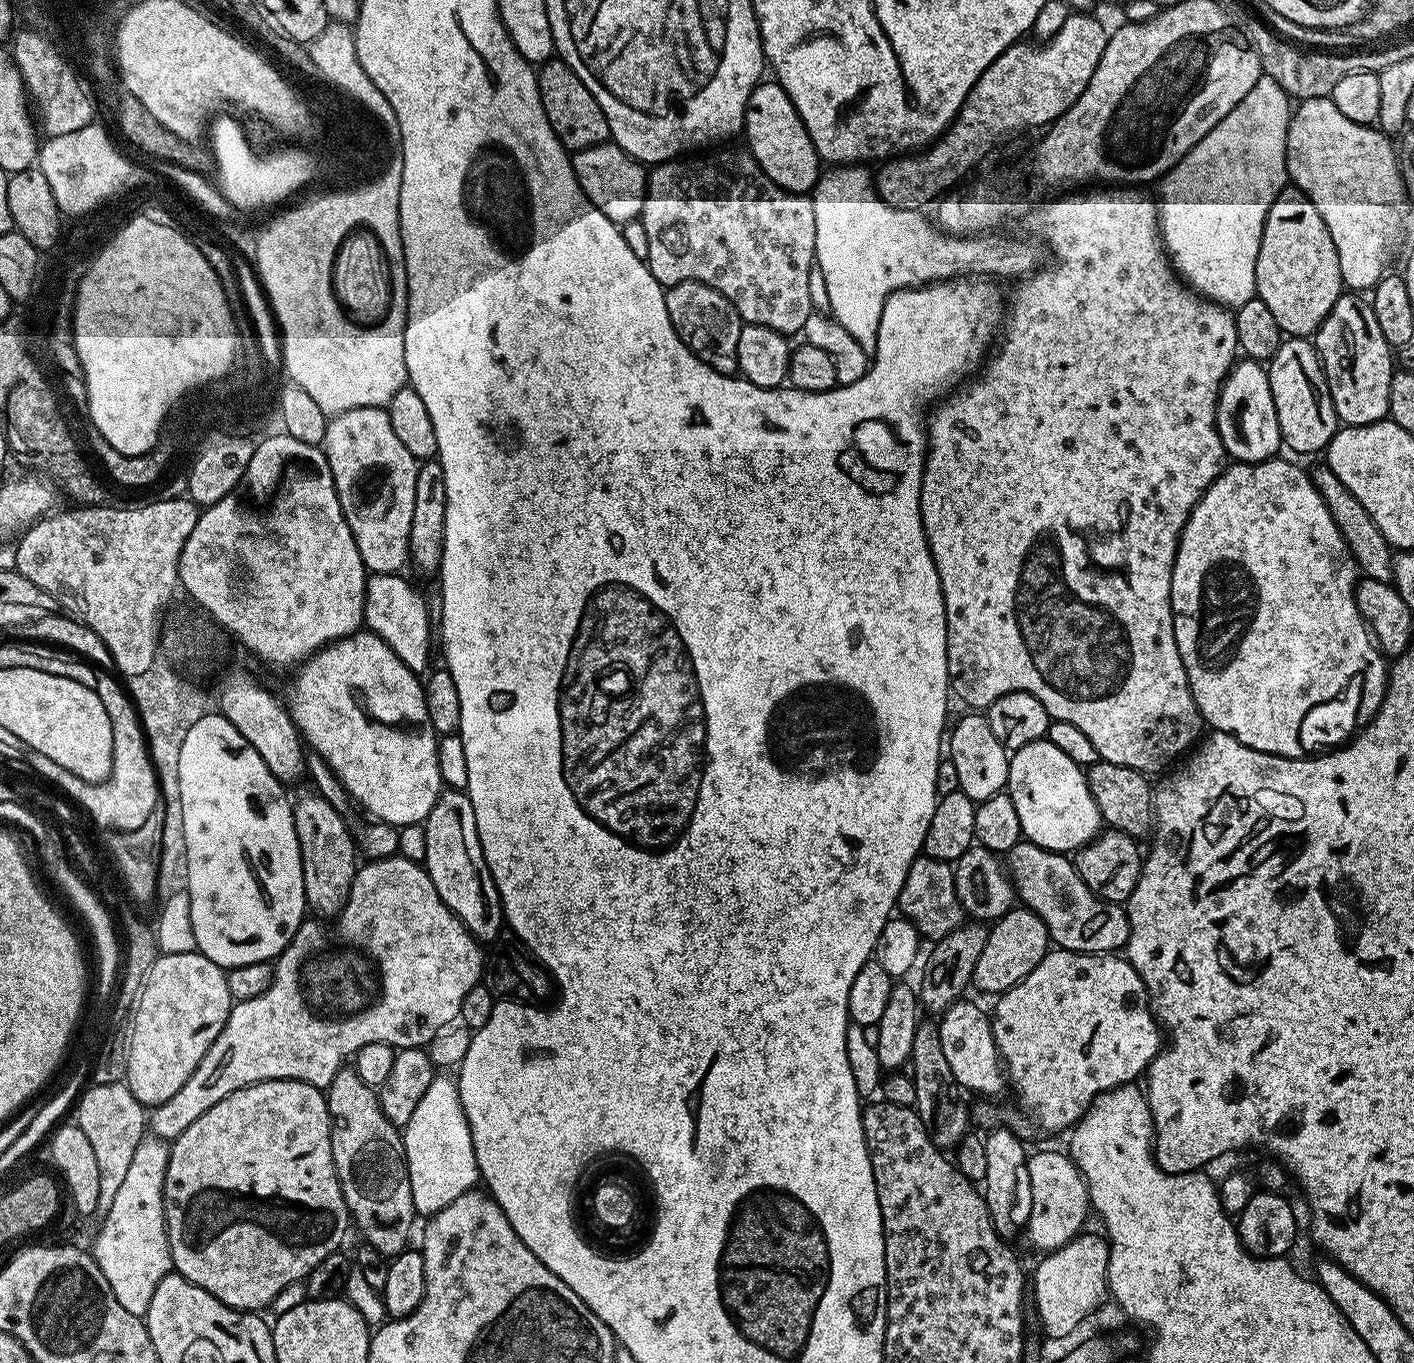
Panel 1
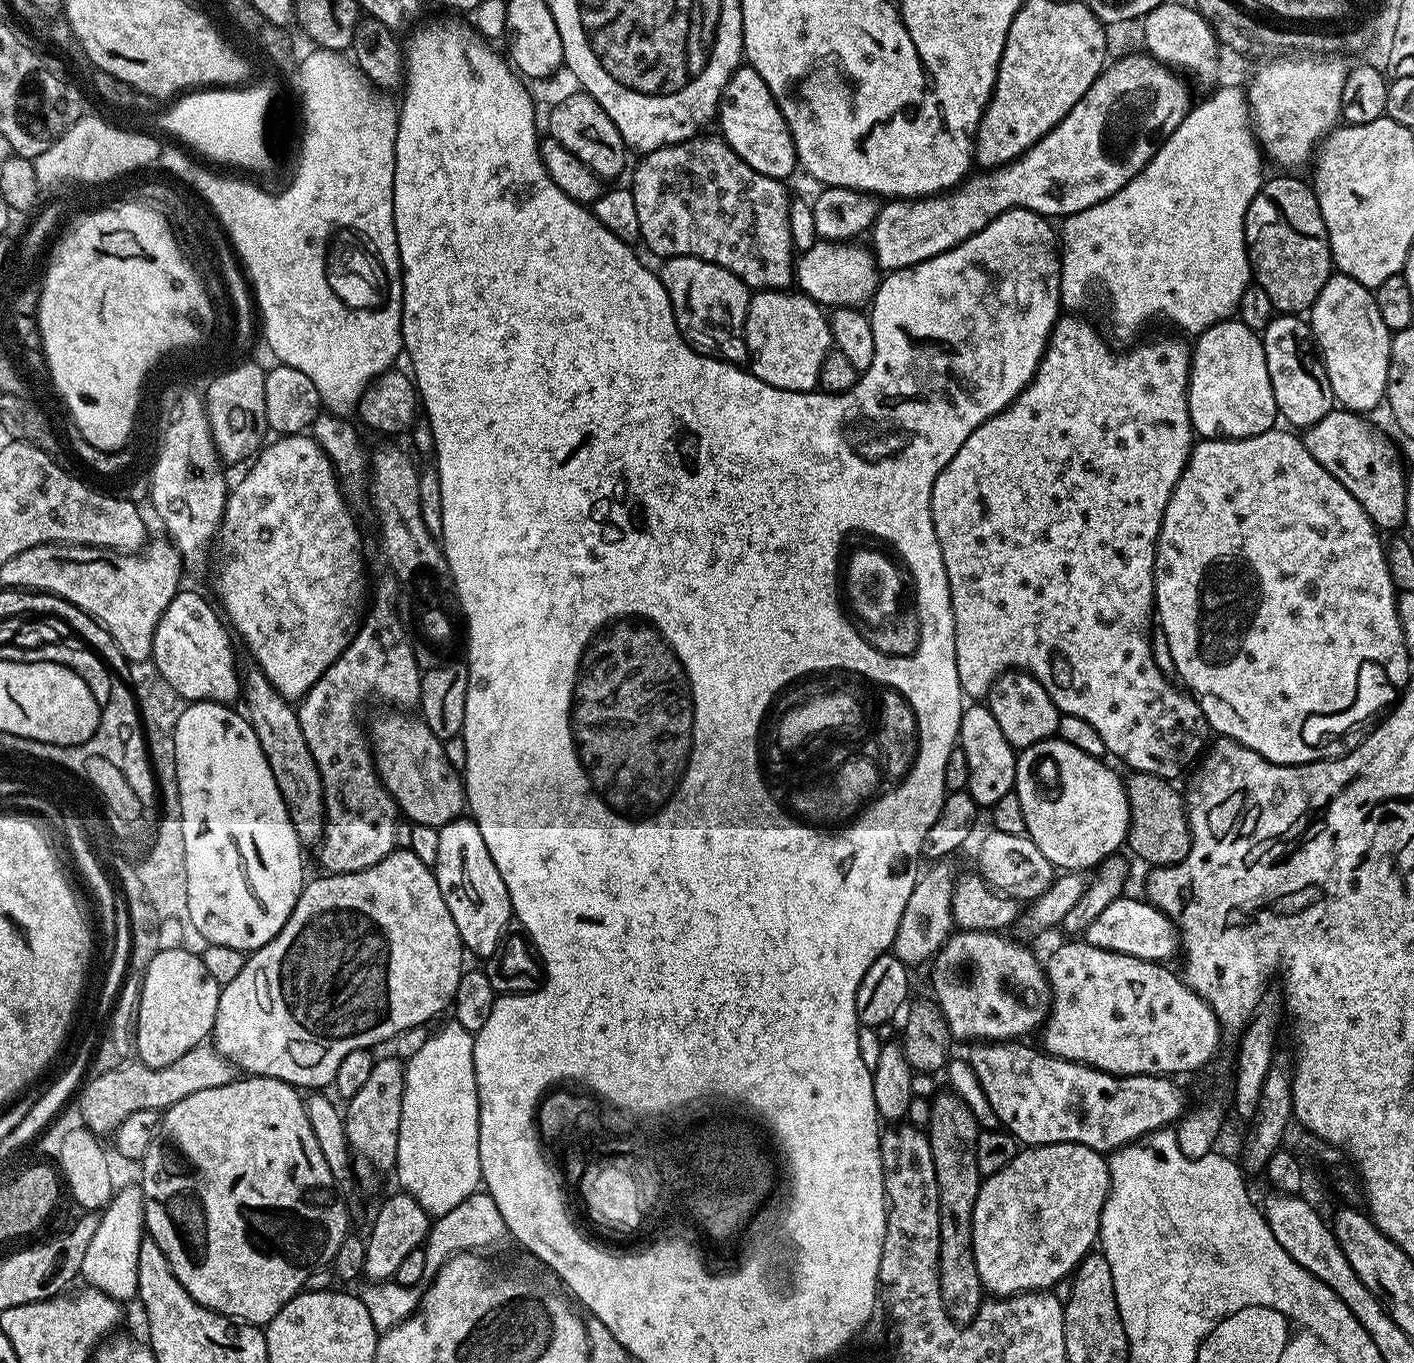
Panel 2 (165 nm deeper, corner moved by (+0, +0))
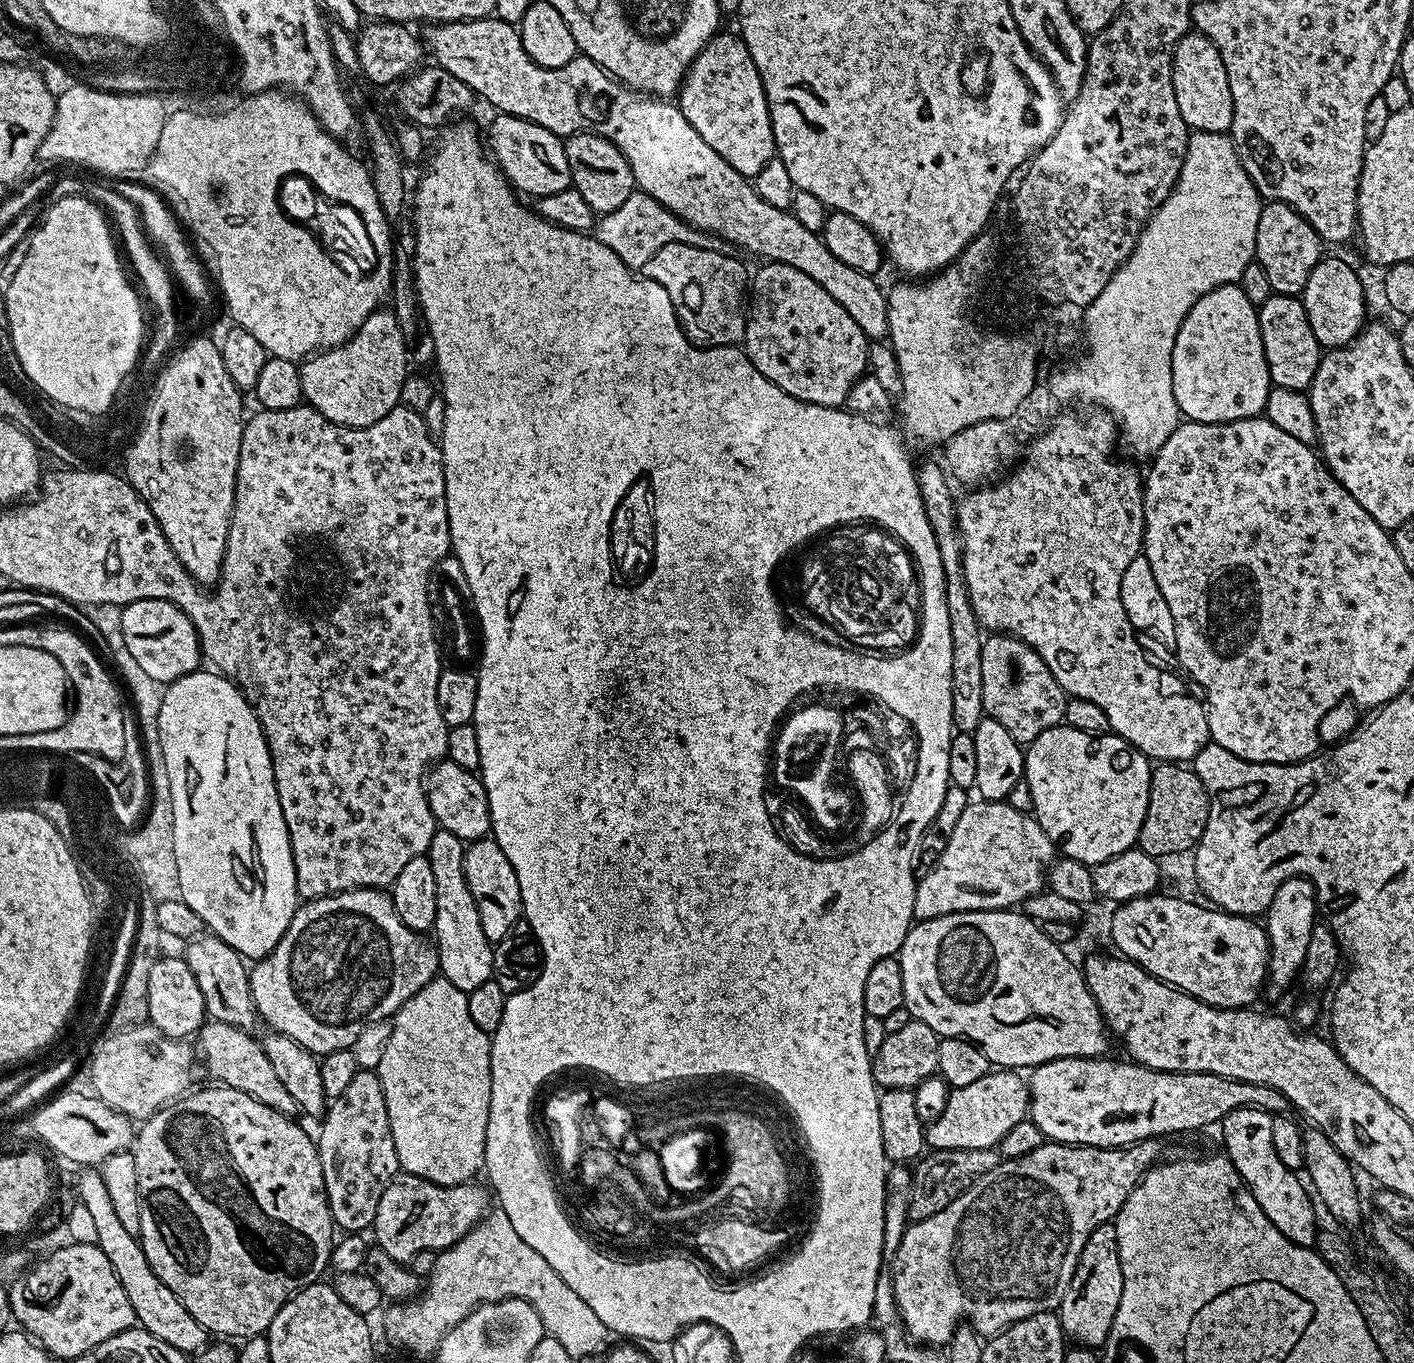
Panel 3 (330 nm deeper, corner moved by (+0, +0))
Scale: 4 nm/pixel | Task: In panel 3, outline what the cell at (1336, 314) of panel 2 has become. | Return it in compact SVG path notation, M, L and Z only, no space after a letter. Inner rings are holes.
M1325 255L1318 266L1310 270L1302 299L1310 330L1314 330L1314 338L1324 350L1341 348L1351 342L1369 319L1368 308L1364 305L1364 284L1359 274L1340 256Z

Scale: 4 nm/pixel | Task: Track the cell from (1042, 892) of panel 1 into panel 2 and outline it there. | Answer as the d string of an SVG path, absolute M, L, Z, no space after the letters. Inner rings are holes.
M1131 894L1110 902L1110 906L1106 906L1106 910L1090 922L1086 940L1095 948L1153 962L1168 962L1178 952L1178 933L1172 919L1165 912L1158 911L1147 899L1135 900Z

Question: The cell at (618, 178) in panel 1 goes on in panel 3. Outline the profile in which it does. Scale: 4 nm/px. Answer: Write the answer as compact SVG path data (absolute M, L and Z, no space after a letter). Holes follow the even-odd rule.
M500 114L496 118L492 129L486 132L486 144L517 193L524 195L525 192L531 198L539 198L572 187L570 162L566 162L566 150L561 137L521 117Z

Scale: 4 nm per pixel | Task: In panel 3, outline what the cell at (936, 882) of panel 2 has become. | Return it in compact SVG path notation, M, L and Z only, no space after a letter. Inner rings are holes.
M979 798L973 799L967 806L965 810L962 811L962 816L958 819L958 824L954 826L954 830L952 833L947 836L945 841L945 848L941 851L940 857L937 859L937 862L932 867L929 867L927 871L924 873L925 876L922 875L919 877L917 886L916 886L916 893L914 894L914 914L912 915L913 921L919 922L921 920L930 920L932 918L942 918L946 914L954 914L955 912L998 912L1001 910L1012 910L1015 909L1017 906L1023 905L1023 902L1026 898L1030 898L1034 894L1038 894L1039 892L1045 891L1046 888L1046 877L1054 863L1054 857L1057 855L1058 849L1055 844L1052 843L1052 839L1046 834L1046 830L1042 830L1042 826L1039 822L1036 821L1036 817L1027 813L1022 812L1020 810L1014 810L1014 806L1010 806L1008 803L1002 800L982 800Z

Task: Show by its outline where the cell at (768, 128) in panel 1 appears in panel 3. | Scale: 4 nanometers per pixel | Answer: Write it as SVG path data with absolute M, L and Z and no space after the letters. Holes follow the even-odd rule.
M721 31L697 54L680 86L678 107L686 122L702 134L702 142L714 146L738 174L755 178L777 155L762 78L746 42L739 35Z

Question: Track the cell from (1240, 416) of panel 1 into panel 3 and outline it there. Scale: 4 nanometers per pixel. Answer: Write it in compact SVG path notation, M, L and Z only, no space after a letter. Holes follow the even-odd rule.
M1239 283L1223 284L1198 298L1186 314L1176 335L1172 351L1172 393L1180 407L1181 417L1194 422L1221 424L1261 415L1266 398L1274 386L1268 373L1266 354L1260 333L1257 305L1246 298Z

